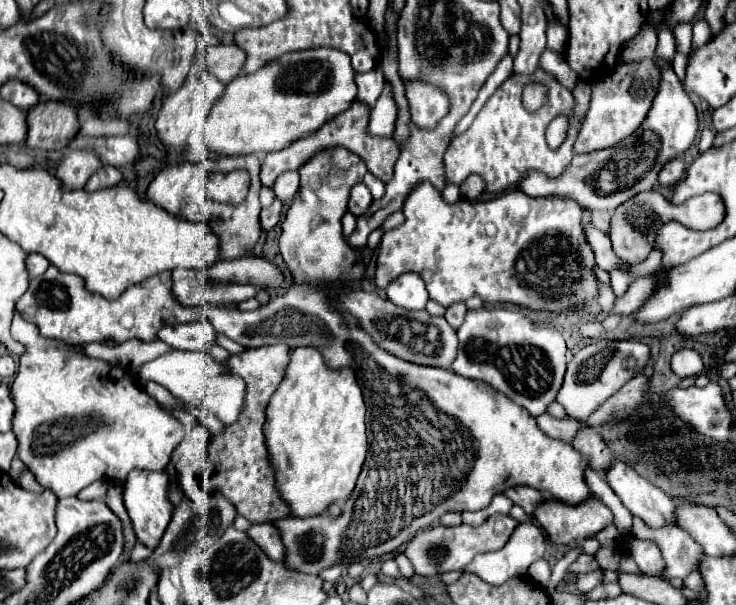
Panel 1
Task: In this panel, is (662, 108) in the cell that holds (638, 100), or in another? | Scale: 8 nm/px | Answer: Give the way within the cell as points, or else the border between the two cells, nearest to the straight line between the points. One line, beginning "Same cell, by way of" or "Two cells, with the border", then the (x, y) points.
Two cells, with the border (627, 138), (634, 134), (635, 130), (639, 129), (657, 95), (660, 84), (660, 70), (656, 65)

